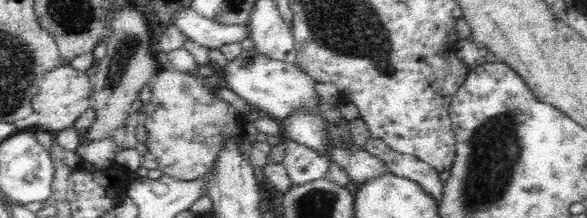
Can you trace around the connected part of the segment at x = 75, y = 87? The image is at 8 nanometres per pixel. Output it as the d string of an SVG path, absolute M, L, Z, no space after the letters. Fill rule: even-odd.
M64 64L47 72L32 104L32 108L39 116L37 128L51 134L70 128L74 121L90 108L92 91L92 79L86 75L86 71L76 70L70 64Z

